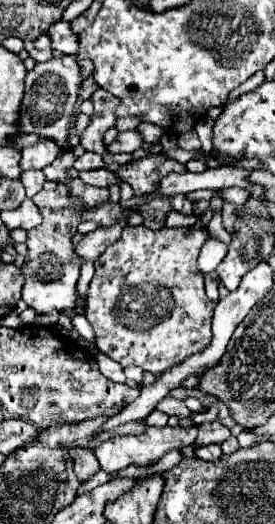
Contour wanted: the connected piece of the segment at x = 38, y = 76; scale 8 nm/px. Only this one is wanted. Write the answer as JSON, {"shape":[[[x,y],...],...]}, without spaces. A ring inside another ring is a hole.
{"shape":[[[76,55],[52,57],[44,63],[36,63],[36,67],[26,75],[26,89],[18,129],[22,133],[38,133],[40,137],[58,143],[62,149],[70,149],[68,135],[76,127],[78,115],[74,113],[74,105],[78,101],[78,89],[82,87],[82,81],[84,77]]]}

